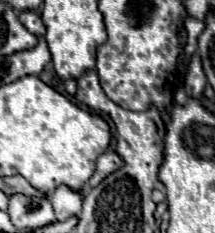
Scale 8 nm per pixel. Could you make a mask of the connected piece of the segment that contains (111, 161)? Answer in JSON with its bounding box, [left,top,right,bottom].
[88,150,122,188]

